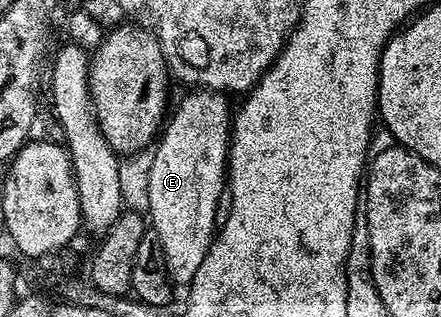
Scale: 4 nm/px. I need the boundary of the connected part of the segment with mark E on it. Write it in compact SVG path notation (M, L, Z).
M197 88L195 91L188 91L184 98L180 101L180 106L167 118L166 124L163 126L162 132L158 137L158 144L154 149L154 163L150 170L150 203L146 217L150 222L151 232L157 241L160 242L164 258L166 259L166 267L168 268L168 276L171 277L173 286L183 287L191 286L194 275L198 271L198 267L202 267L202 259L206 259L206 251L212 246L212 238L218 229L218 213L216 217L216 208L220 205L220 196L226 193L226 170L228 167L228 147L230 144L230 130L234 120L233 110L228 110L229 98L225 94L215 89Z

